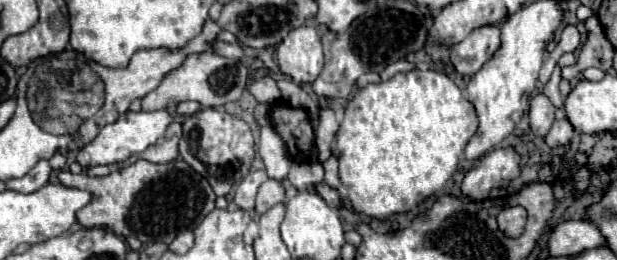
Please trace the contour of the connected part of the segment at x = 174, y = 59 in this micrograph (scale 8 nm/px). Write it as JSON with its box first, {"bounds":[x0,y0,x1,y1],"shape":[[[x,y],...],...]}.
{"bounds":[93,20,221,126],"shape":[[[207,20],[205,26],[203,26],[203,32],[199,36],[195,36],[193,40],[189,40],[183,48],[179,50],[169,50],[169,48],[151,48],[151,50],[139,50],[133,54],[131,62],[127,68],[105,68],[105,66],[99,66],[99,64],[93,64],[93,70],[103,78],[105,82],[105,104],[101,108],[103,112],[103,118],[99,122],[99,126],[103,124],[109,124],[109,122],[115,122],[121,114],[125,114],[131,106],[133,100],[137,98],[143,98],[145,94],[149,94],[151,90],[155,90],[161,80],[175,68],[179,68],[183,64],[183,60],[189,56],[189,54],[195,54],[195,52],[207,52],[207,50],[213,50],[213,42],[217,40],[217,34],[221,32],[221,28],[213,22],[213,20]]]}

